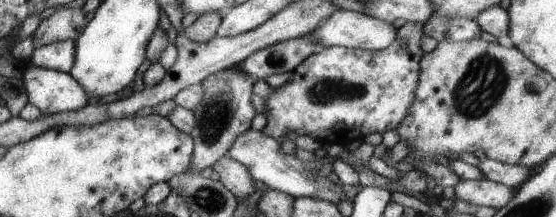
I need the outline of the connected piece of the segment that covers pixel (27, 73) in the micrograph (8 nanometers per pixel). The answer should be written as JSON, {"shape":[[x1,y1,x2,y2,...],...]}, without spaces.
{"shape":[[21,64,23,85,28,97,42,114,54,114,82,108,87,101,85,90,71,75]]}

